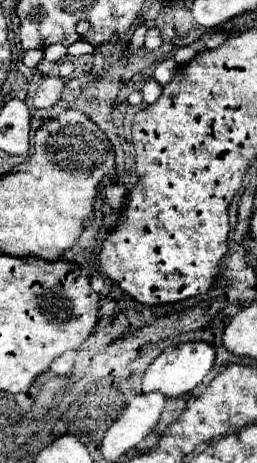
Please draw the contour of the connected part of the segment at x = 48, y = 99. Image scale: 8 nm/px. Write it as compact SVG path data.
M44 77L42 83L38 85L34 97L32 97L32 103L36 109L46 109L46 107L52 107L58 99L60 99L60 93L62 93L62 85L64 81L60 77Z

